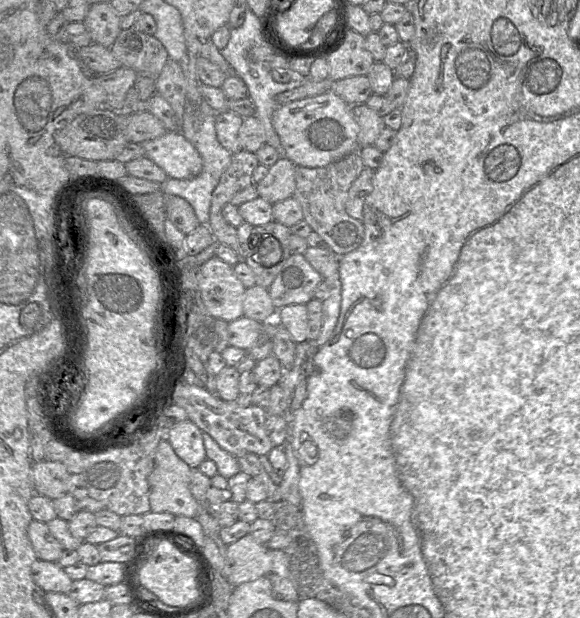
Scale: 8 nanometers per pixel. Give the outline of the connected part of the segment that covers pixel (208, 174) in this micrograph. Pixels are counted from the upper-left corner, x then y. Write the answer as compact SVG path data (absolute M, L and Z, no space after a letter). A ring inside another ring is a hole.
M185 96L185 112L181 121L180 132L189 140L196 148L202 159L202 171L199 175L191 179L170 179L168 178L162 185L161 191L164 195L174 195L185 199L193 208L195 215L201 225L207 225L210 218L210 208L212 194L219 183L221 175L228 168L232 154L227 151L218 141L215 130L215 115L203 97L199 111L186 112L186 96Z

